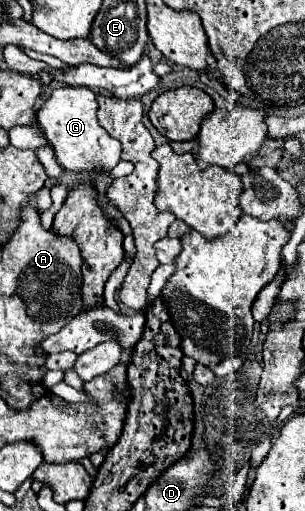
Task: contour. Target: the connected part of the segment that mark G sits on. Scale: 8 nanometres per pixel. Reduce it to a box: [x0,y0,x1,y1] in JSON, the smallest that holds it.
[37,86,121,172]

